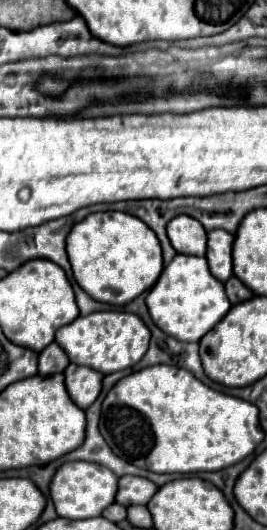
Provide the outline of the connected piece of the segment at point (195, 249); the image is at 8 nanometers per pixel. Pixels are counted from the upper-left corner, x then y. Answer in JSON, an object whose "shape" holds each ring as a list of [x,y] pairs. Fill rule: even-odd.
{"shape":[[[178,215],[168,225],[168,239],[178,253],[204,255],[206,253],[206,231],[190,215]]]}

